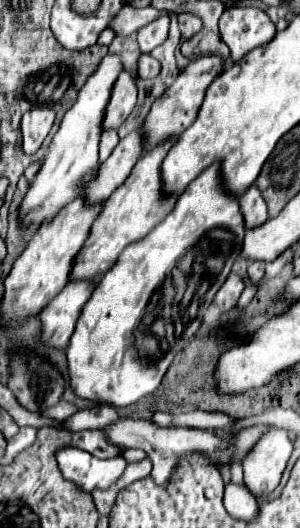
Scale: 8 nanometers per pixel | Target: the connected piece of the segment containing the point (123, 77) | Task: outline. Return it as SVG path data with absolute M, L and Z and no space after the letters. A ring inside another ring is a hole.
M121 72L117 82L113 84L113 94L109 98L109 106L105 108L105 118L101 122L103 124L101 128L103 130L119 128L135 108L135 102L137 102L135 80L127 72Z

